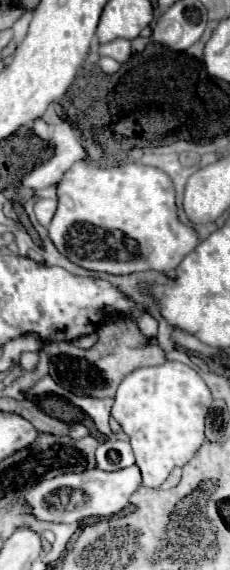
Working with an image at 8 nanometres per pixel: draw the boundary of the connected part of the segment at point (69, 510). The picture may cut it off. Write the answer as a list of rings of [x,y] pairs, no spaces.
[[[129,466],[117,472],[105,470],[85,470],[81,474],[61,474],[51,480],[39,482],[31,488],[21,500],[25,500],[37,520],[43,522],[57,522],[57,524],[73,524],[89,516],[111,516],[121,512],[129,504],[129,496],[141,486],[141,472],[137,466]]]

